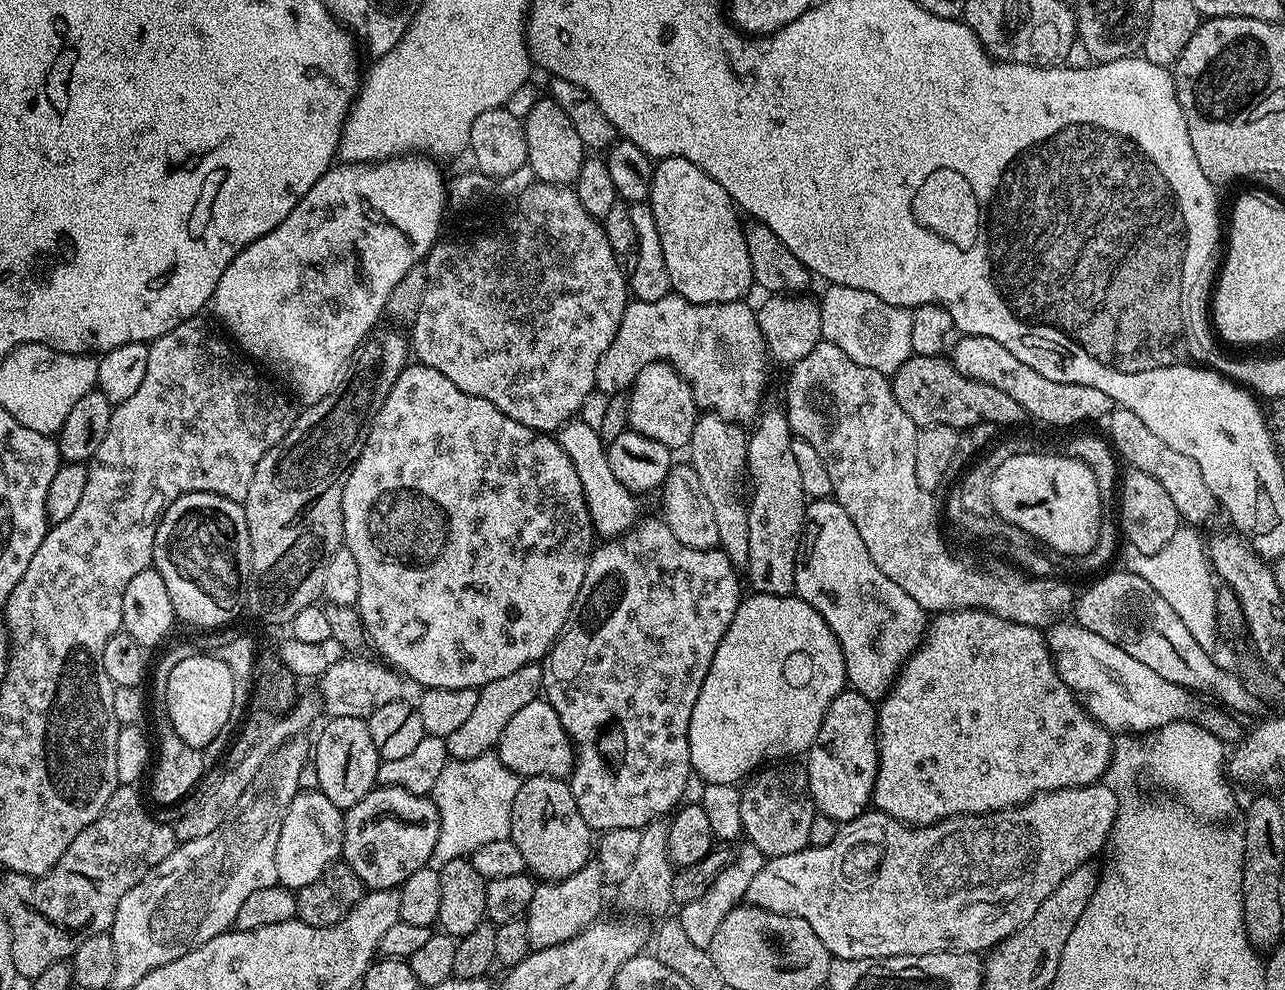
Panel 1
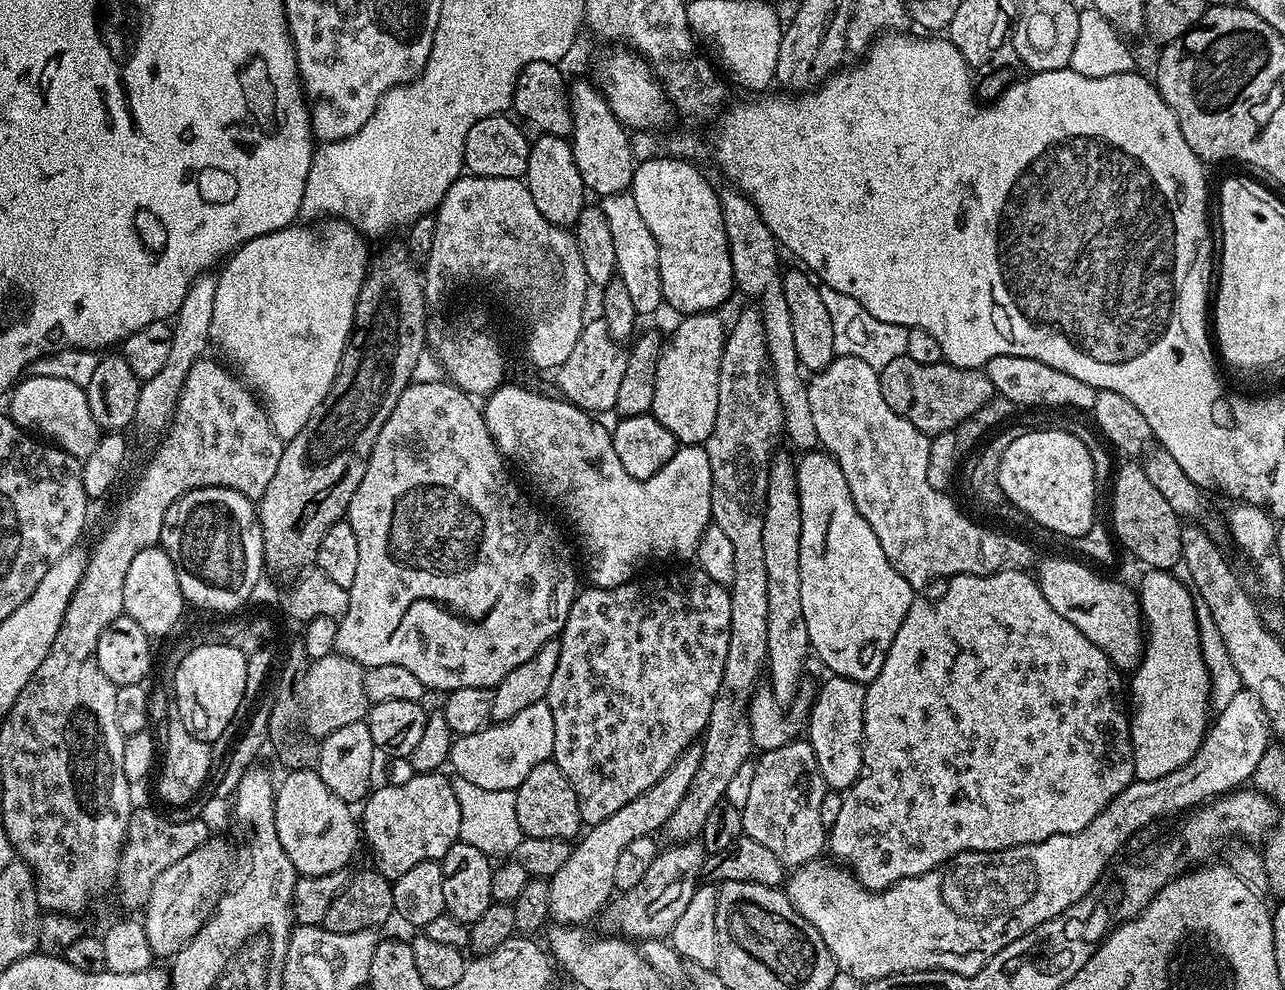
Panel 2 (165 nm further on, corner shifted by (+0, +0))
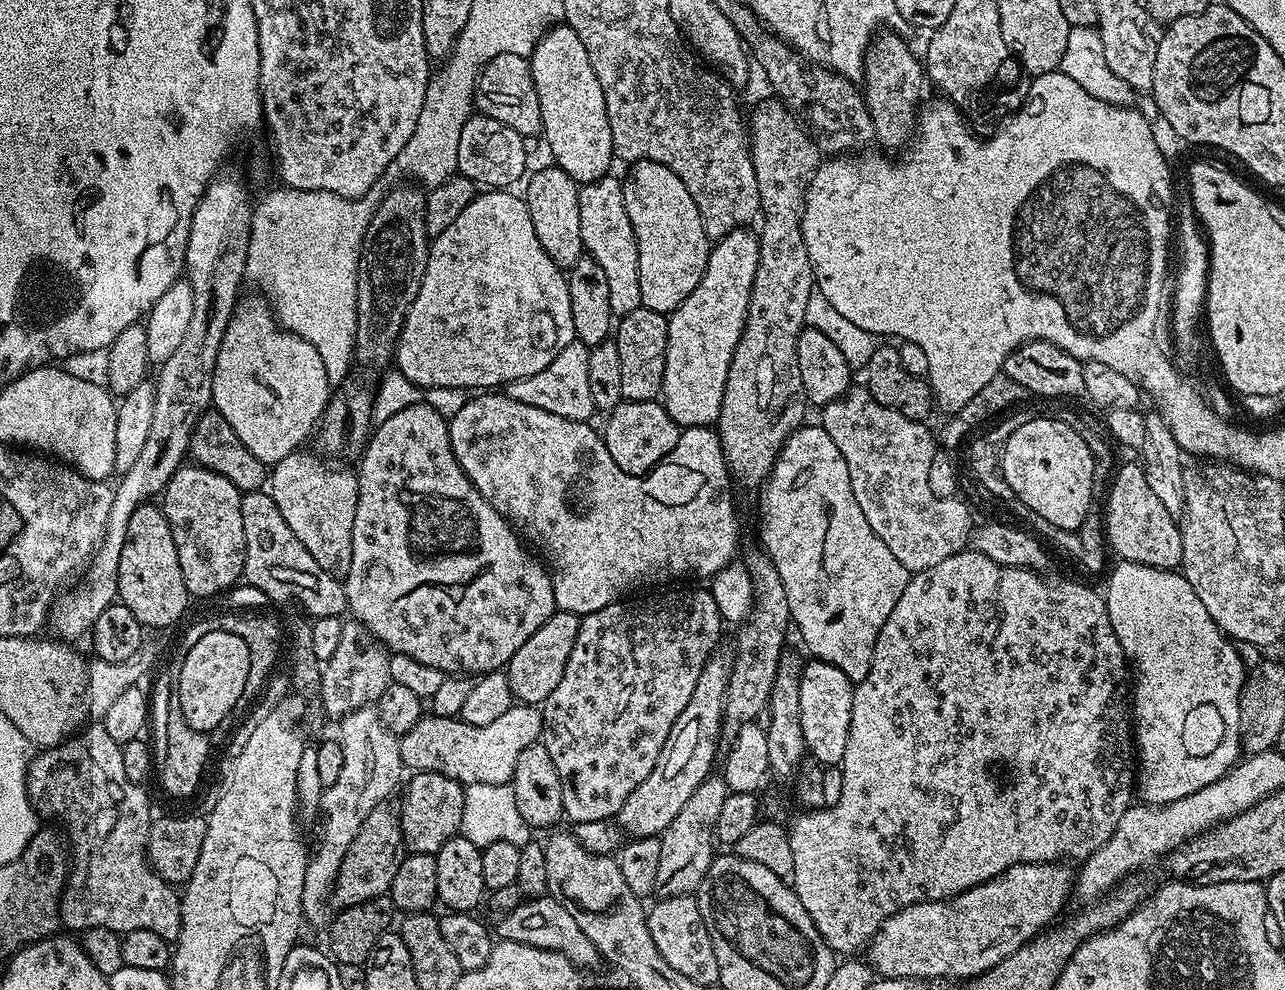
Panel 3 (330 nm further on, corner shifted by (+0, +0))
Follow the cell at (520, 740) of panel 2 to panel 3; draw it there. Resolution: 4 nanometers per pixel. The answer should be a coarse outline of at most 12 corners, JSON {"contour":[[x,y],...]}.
{"contour":[[517,703],[490,726],[425,715],[400,763],[461,785],[508,784],[544,713]]}

